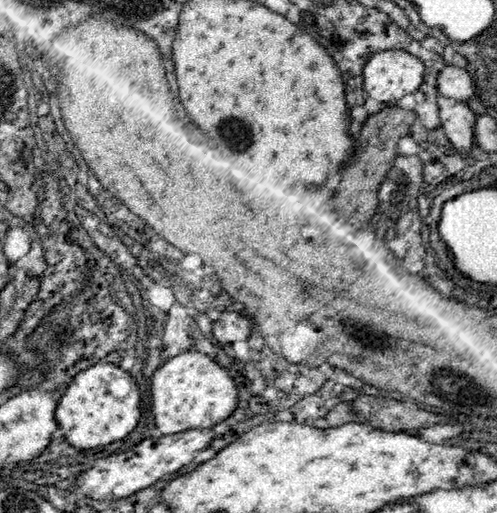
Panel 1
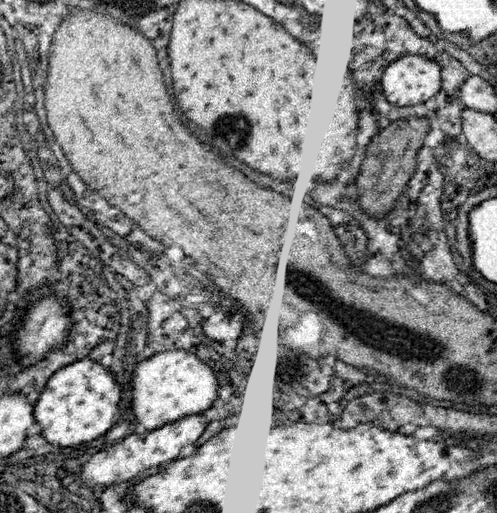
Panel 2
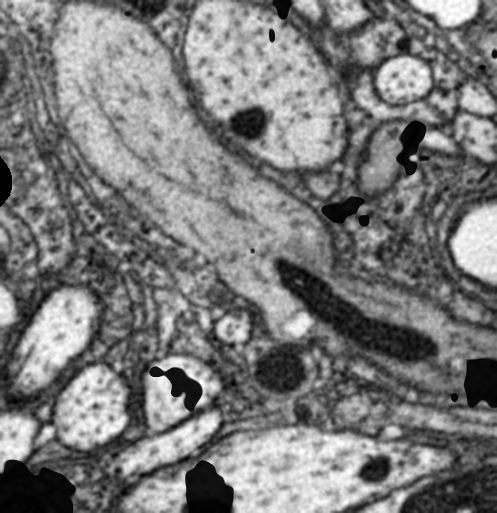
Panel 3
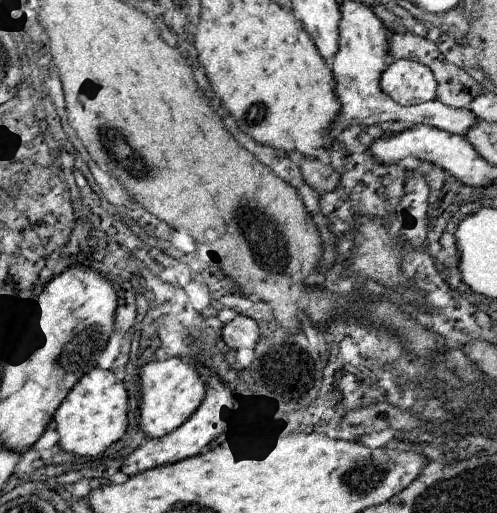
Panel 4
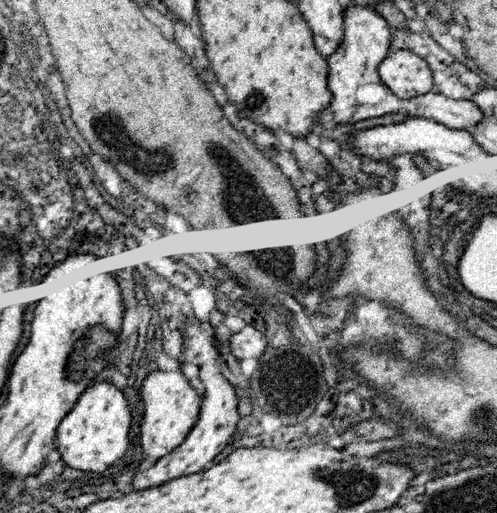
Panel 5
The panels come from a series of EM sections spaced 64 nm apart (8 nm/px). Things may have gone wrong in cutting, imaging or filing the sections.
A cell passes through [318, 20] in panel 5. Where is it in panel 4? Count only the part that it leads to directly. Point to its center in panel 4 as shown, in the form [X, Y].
[320, 15]

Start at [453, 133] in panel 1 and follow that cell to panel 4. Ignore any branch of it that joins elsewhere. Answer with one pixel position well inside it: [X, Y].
[496, 143]

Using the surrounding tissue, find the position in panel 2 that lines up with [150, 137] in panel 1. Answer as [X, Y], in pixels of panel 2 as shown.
[131, 133]

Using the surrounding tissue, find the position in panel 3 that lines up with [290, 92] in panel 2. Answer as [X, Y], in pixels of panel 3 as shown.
[303, 93]

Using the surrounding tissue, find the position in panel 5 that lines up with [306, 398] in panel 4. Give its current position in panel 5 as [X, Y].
[308, 406]

